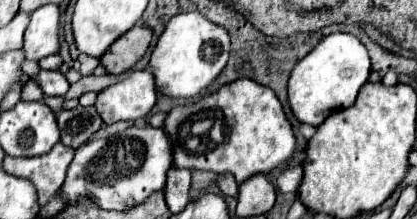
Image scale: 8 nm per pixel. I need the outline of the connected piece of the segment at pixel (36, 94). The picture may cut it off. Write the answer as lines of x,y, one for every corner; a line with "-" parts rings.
28,79
26,85
22,87
22,101
40,101
42,95
44,95
42,89
40,89
38,83
32,81
32,79

